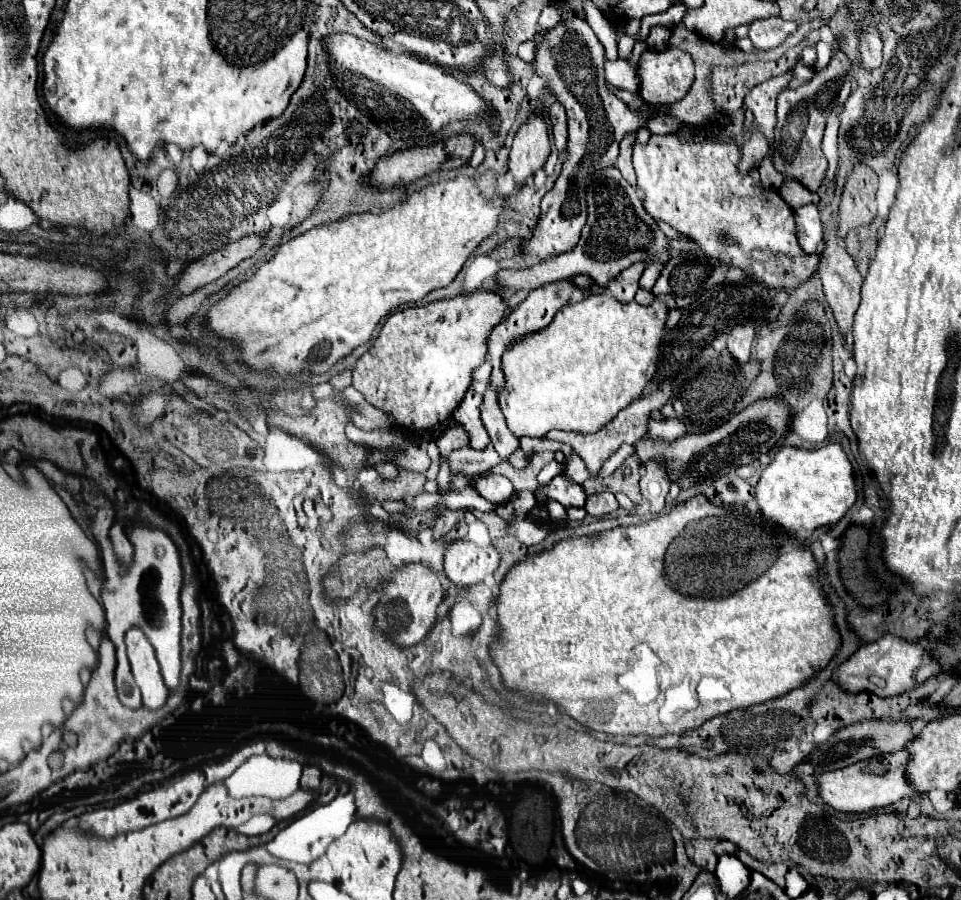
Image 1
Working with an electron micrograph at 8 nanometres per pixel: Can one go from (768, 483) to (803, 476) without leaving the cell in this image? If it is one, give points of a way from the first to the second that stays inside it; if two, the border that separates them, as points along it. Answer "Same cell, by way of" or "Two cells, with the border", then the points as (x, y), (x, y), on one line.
Same cell, by way of (785, 482)

